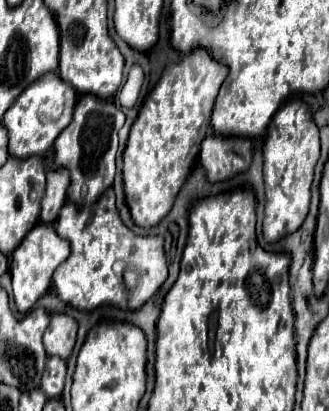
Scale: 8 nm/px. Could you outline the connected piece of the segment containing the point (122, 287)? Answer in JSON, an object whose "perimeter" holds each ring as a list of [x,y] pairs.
{"perimeter":[[[112,189],[106,191],[106,197],[108,209],[98,209],[96,213],[82,213],[72,203],[66,203],[64,209],[60,209],[54,227],[62,239],[70,241],[72,253],[68,261],[54,271],[54,291],[66,305],[72,305],[78,311],[94,311],[100,305],[136,311],[168,277],[164,239],[160,235],[134,235],[122,225],[116,213]]]}

